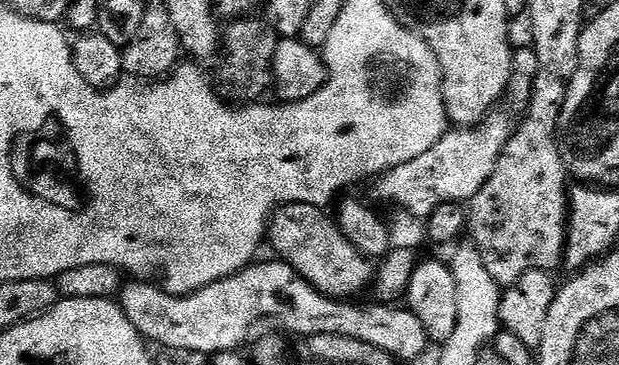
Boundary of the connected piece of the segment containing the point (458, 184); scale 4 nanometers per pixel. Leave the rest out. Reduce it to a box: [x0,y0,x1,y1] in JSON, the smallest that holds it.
[374,113,513,220]

